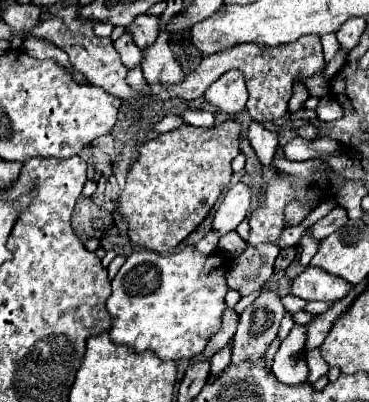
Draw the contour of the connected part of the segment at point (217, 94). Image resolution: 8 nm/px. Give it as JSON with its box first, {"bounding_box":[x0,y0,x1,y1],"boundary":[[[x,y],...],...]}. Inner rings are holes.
{"bounding_box":[204,70,248,114],"boundary":[[[240,70],[224,72],[224,76],[220,76],[212,86],[208,86],[204,98],[226,114],[240,114],[246,108],[248,100],[242,72]]]}

